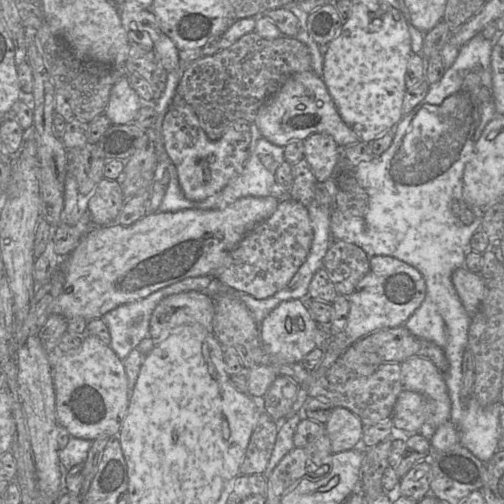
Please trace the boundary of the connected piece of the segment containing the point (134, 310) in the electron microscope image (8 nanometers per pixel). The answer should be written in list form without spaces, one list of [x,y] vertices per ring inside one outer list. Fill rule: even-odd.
[[[198,276],[186,278],[177,283],[161,288],[151,293],[145,298],[120,305],[114,308],[113,310],[107,312],[102,317],[102,320],[109,329],[111,337],[110,347],[112,348],[112,350],[123,361],[129,355],[129,353],[138,346],[141,340],[143,340],[146,337],[150,337],[150,318],[154,309],[160,303],[161,300],[170,295],[182,292],[205,291],[210,285],[211,280],[211,276]]]

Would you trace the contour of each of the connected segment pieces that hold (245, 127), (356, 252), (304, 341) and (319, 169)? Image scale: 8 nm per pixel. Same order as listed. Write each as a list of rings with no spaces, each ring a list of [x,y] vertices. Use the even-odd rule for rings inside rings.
[[[176,93],[163,120],[161,134],[165,150],[177,170],[181,190],[184,196],[191,201],[203,201],[221,191],[233,177],[243,171],[250,156],[251,130],[249,123],[237,120],[227,128],[219,140],[211,141],[201,127],[193,108]]]
[[[332,240],[323,259],[339,295],[349,296],[370,270],[370,257],[359,246],[343,240]]]
[[[286,300],[273,309],[262,321],[260,342],[267,354],[279,362],[300,363],[316,348],[316,330],[319,325],[313,318],[306,300]]]
[[[324,133],[312,134],[303,143],[304,158],[317,182],[328,183],[340,162],[342,148],[330,135]]]

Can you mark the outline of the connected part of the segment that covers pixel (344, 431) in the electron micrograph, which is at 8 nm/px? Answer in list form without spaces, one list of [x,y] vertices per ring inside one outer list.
[[[333,408],[324,427],[330,438],[333,453],[363,447],[364,426],[360,418],[347,408]]]

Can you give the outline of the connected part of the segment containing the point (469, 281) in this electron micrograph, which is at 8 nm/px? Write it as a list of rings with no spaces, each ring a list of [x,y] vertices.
[[[466,267],[456,269],[452,274],[452,283],[468,315],[472,318],[485,296],[486,281]]]

